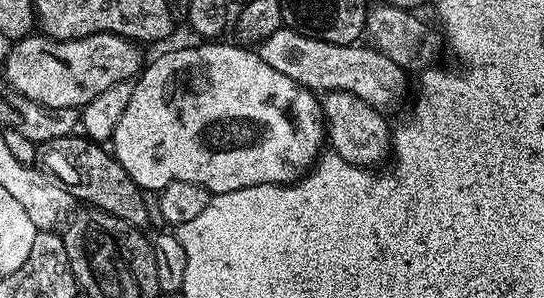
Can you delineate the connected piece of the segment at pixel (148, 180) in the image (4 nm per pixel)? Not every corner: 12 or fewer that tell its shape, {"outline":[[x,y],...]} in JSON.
{"outline":[[223,40],[146,63],[113,153],[144,191],[300,181],[319,102]]}

